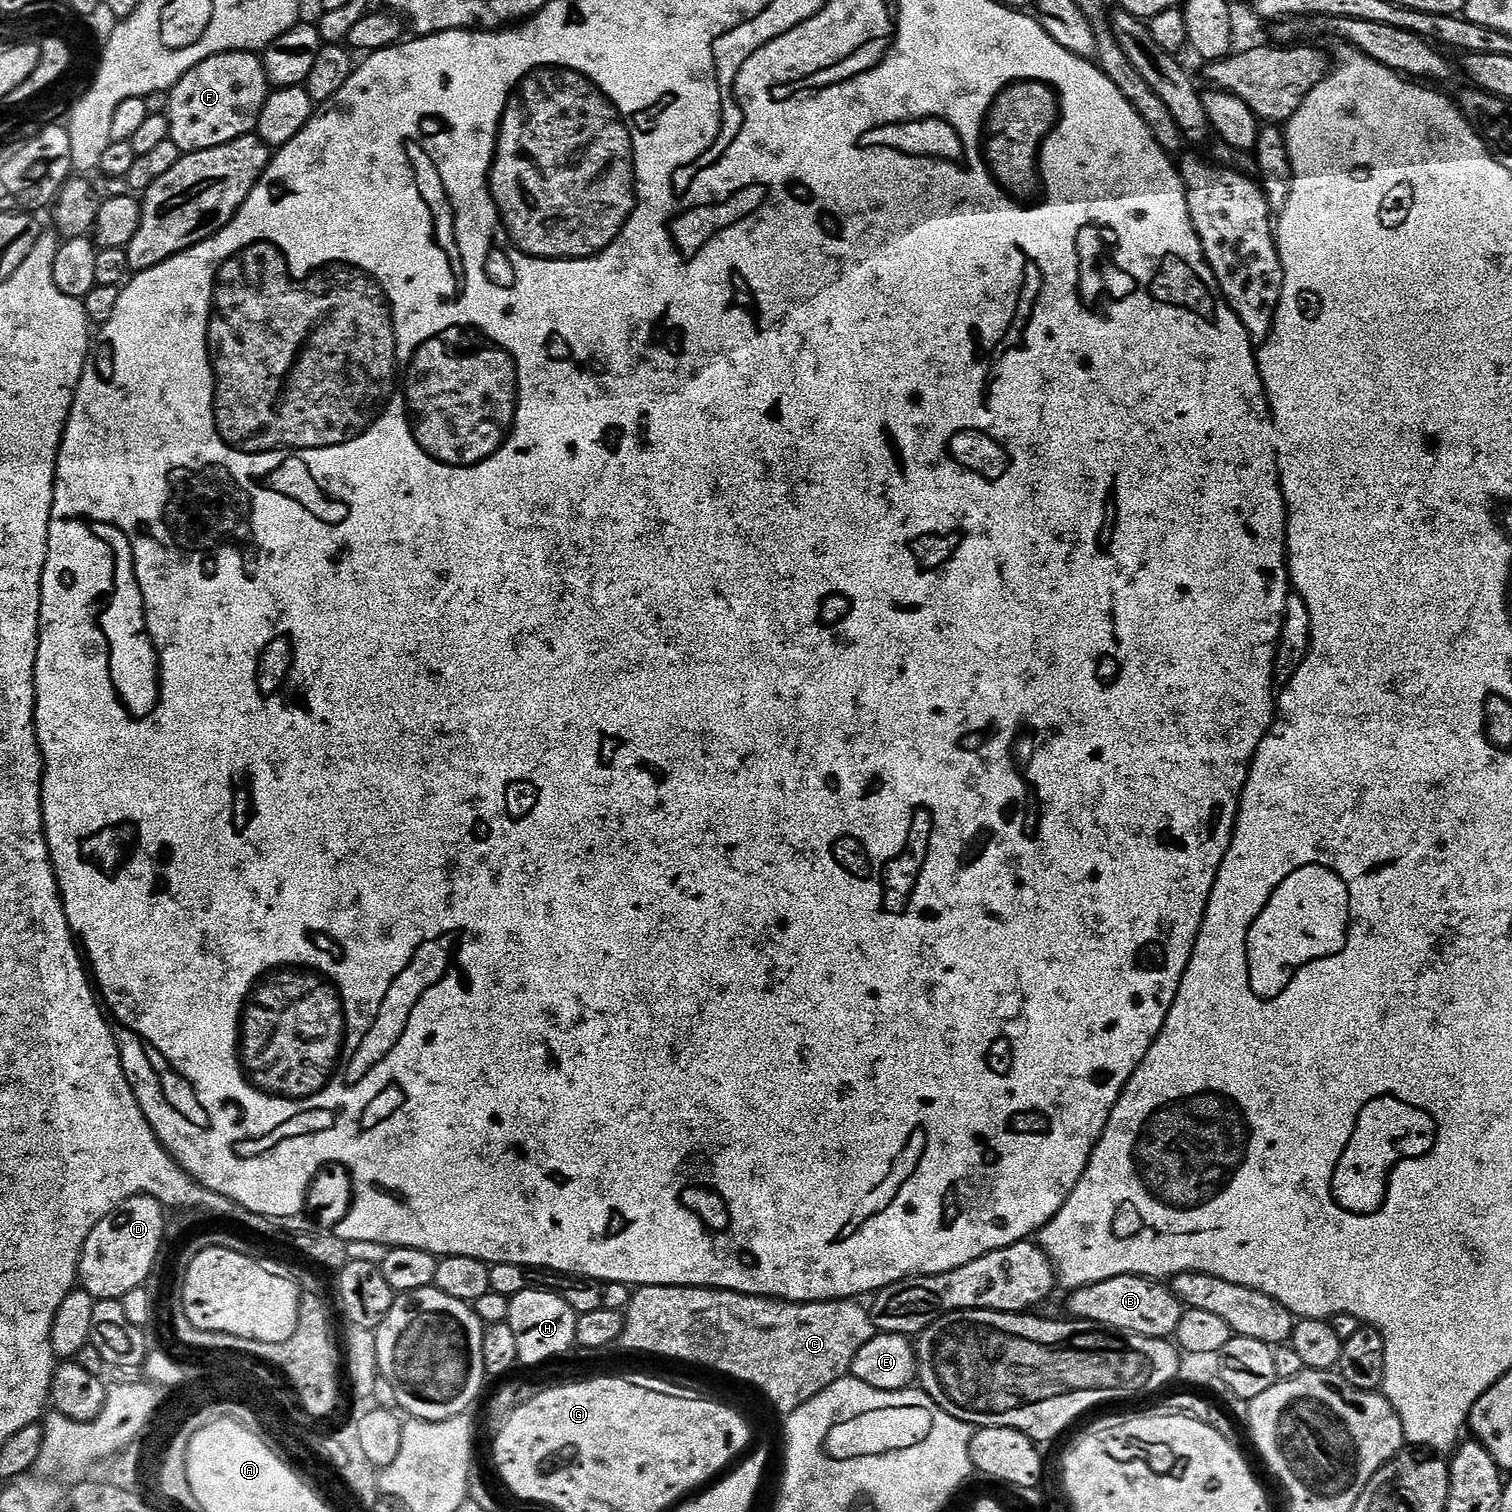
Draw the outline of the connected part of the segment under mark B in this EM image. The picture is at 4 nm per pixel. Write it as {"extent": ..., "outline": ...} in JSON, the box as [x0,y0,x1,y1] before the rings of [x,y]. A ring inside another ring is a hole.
{"extent":[1068,1276,1186,1340],"outline":[[[1146,1276],[1110,1278],[1106,1282],[1077,1288],[1069,1296],[1072,1296],[1068,1300],[1069,1317],[1159,1340],[1175,1337],[1186,1310],[1167,1283]]]}

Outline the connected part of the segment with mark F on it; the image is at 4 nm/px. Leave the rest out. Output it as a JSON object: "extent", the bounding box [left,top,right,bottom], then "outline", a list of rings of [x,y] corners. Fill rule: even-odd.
{"extent":[166,52,270,154],"outline":[[[223,52],[211,56],[192,68],[170,89],[166,115],[170,122],[169,140],[173,140],[182,154],[201,152],[214,146],[234,142],[238,138],[255,133],[263,106],[270,95],[268,75],[264,73],[264,61],[255,52]]]}

